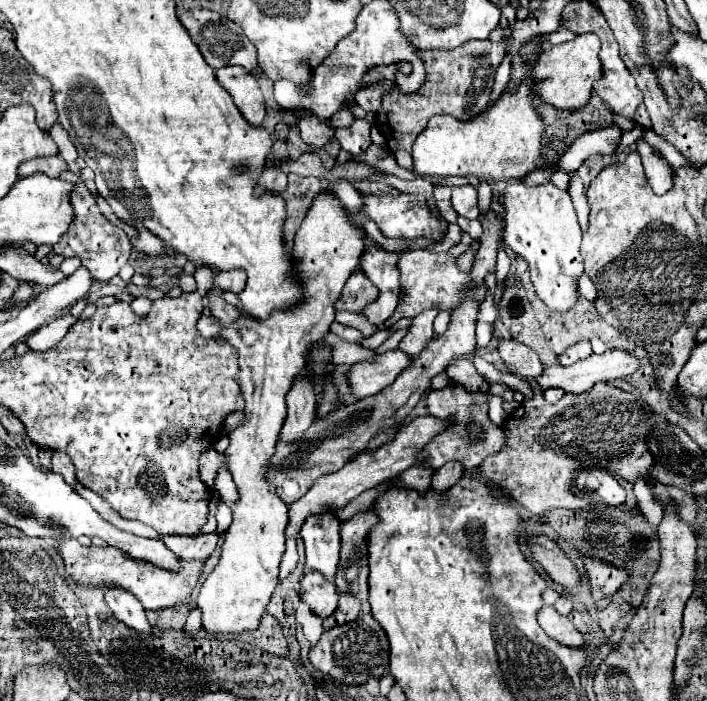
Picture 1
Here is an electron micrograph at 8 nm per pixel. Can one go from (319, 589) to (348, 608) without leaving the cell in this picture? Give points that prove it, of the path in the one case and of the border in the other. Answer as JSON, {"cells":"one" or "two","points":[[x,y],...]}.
{"cells":"two","points":[[324,619],[328,618],[337,609],[340,593]]}

